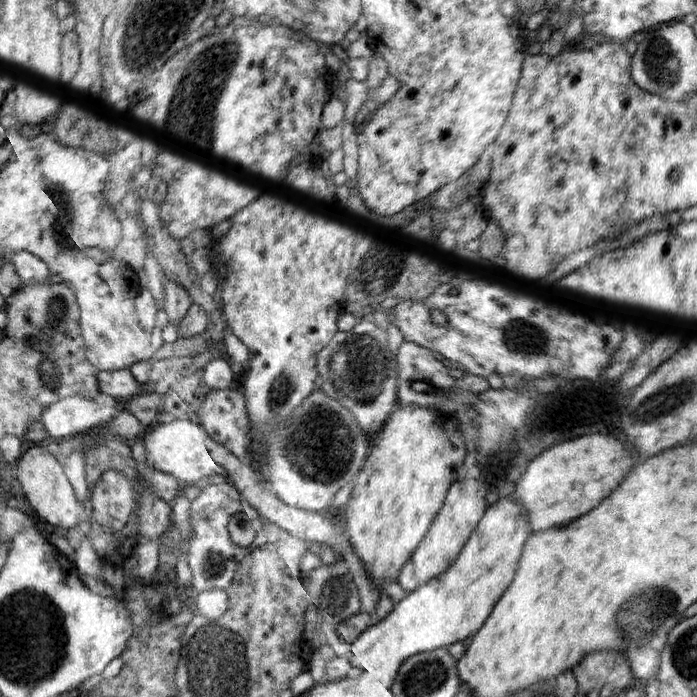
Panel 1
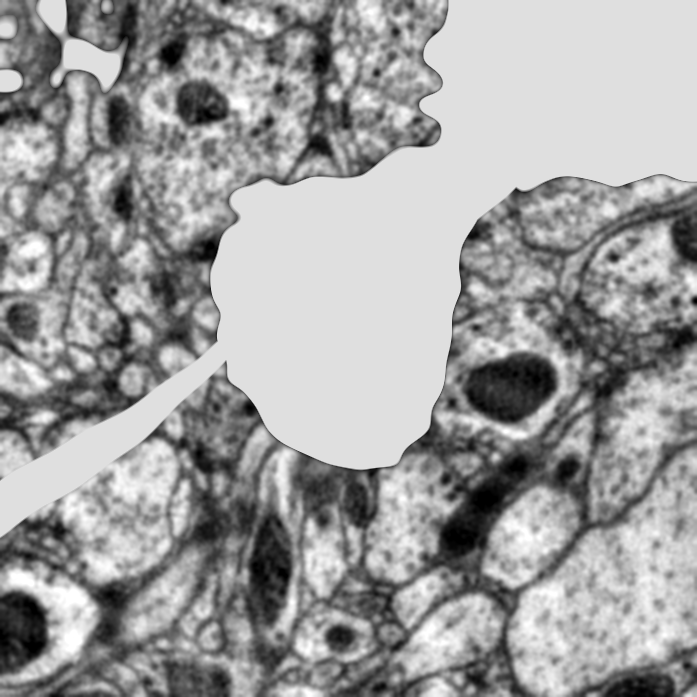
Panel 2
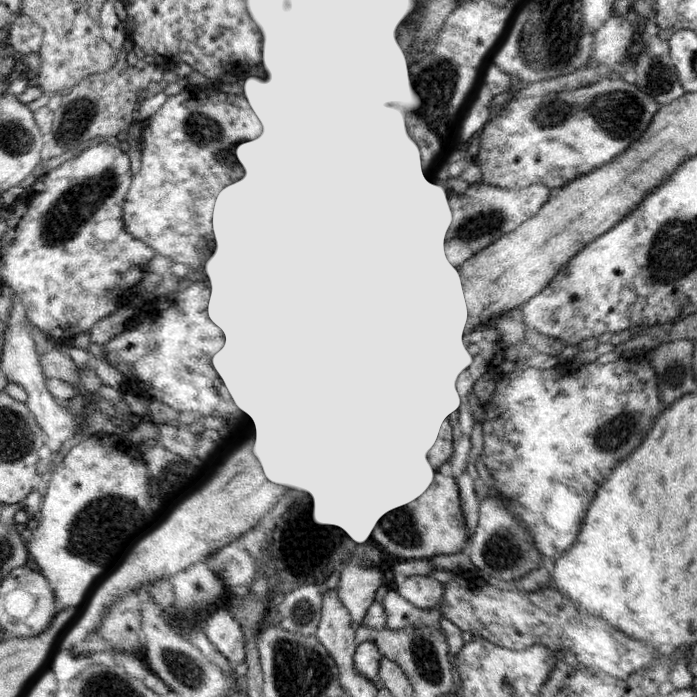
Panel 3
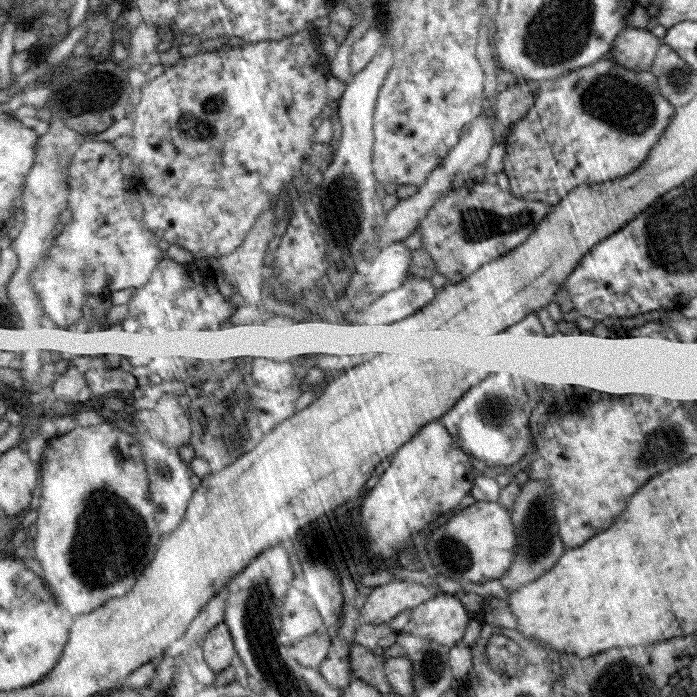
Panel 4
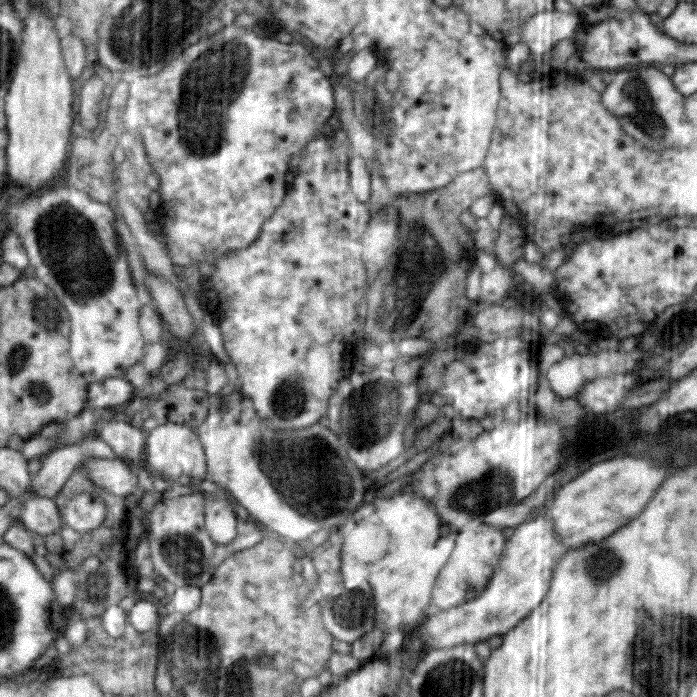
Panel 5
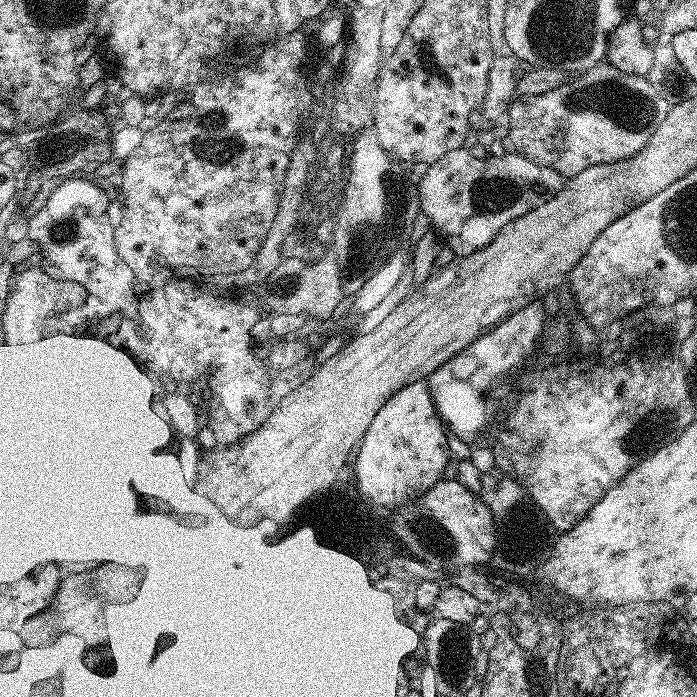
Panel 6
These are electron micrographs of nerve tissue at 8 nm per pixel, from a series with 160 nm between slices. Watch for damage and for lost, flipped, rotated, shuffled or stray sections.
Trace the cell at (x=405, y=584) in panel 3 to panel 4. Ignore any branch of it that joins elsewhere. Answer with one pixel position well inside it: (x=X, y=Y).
(x=442, y=619)

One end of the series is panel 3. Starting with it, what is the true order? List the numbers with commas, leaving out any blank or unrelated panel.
3, 6, 4, 2, 1, 5

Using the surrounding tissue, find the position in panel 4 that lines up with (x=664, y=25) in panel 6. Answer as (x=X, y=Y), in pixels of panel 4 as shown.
(x=661, y=14)

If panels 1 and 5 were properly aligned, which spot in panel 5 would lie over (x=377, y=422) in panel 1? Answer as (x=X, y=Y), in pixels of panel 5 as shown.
(x=368, y=480)

